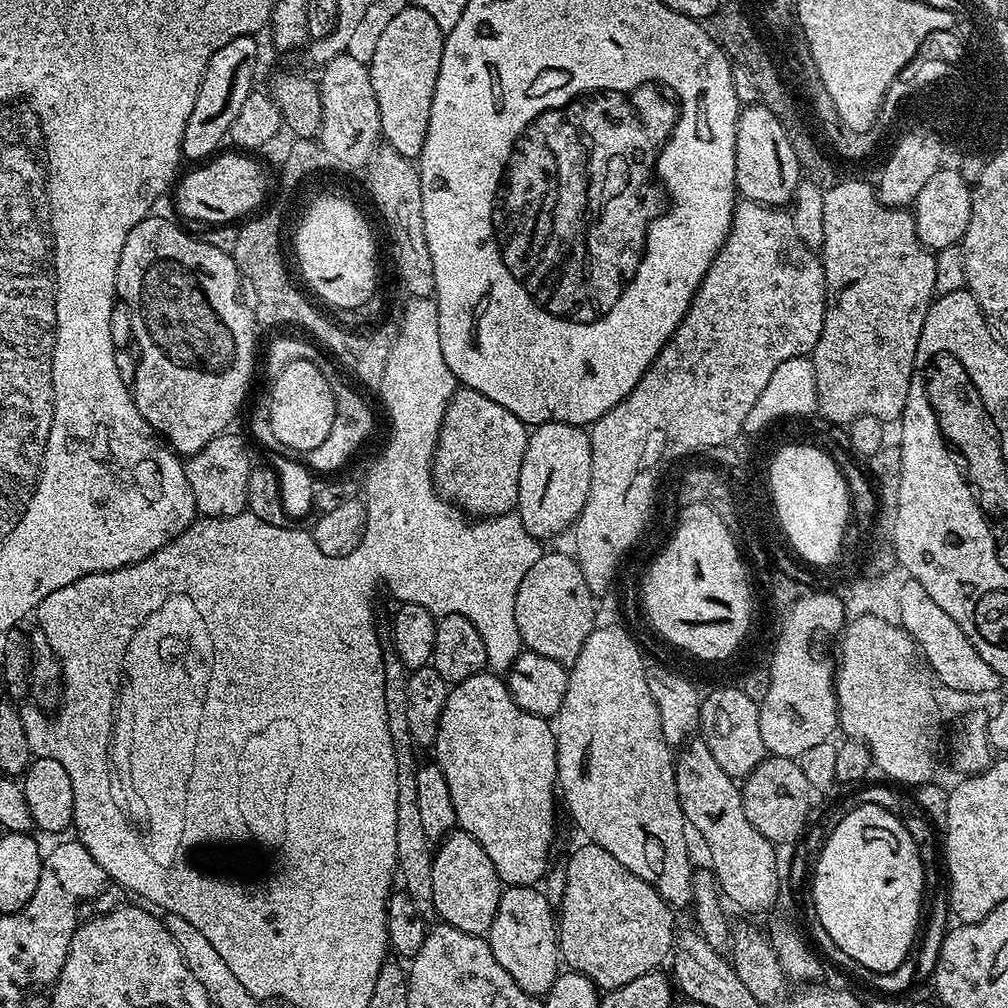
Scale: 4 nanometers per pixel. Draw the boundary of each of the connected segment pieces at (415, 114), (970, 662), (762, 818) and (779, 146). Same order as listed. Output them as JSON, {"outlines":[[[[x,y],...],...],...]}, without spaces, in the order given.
{"outlines":[[[[409,6],[395,15],[381,36],[374,40],[372,60],[367,61],[370,86],[374,86],[374,98],[378,98],[383,143],[410,161],[420,157],[422,146],[426,146],[430,106],[434,102],[434,86],[438,86],[445,35],[425,10]]],[[[912,579],[903,589],[904,596],[900,596],[899,606],[900,612],[904,612],[904,622],[900,627],[911,633],[931,675],[937,681],[940,679],[952,692],[965,692],[968,696],[992,692],[1002,684],[1002,678],[990,666],[990,662],[985,662],[982,654],[974,650],[970,638],[962,634],[958,622],[954,622],[954,618],[950,618],[950,614],[946,614],[946,610],[942,610],[934,598],[930,598],[922,582]]],[[[769,755],[749,776],[743,777],[740,793],[750,826],[754,826],[754,830],[758,830],[758,834],[766,837],[771,844],[791,845],[805,835],[810,824],[808,807],[812,804],[814,793],[795,759]]],[[[759,102],[741,107],[736,127],[736,189],[739,195],[756,204],[788,206],[801,179],[800,159],[779,118]]]]}

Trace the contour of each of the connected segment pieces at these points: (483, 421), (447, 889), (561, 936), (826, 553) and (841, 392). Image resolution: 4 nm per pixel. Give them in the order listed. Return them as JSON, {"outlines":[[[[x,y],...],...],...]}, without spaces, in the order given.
{"outlines":[[[[457,387],[452,399],[448,401],[448,409],[432,457],[432,480],[436,483],[437,492],[449,504],[455,504],[457,508],[476,518],[509,515],[516,507],[518,474],[522,470],[522,457],[526,454],[529,431],[529,425],[510,414],[506,406],[490,402],[490,398],[478,394],[472,388]]],[[[453,830],[439,841],[432,858],[434,906],[443,923],[475,936],[484,936],[494,922],[502,885],[494,870],[494,862],[486,858],[486,850],[470,838],[470,834]]],[[[591,842],[581,843],[581,848],[576,848],[569,858],[568,864],[564,868],[566,874],[566,890],[562,894],[562,902],[558,909],[558,943],[560,945],[560,959],[571,971],[581,972],[586,978],[590,978],[590,982],[595,984],[597,989],[611,990],[618,986],[626,986],[626,982],[634,982],[634,978],[642,978],[642,974],[657,971],[661,967],[660,963],[669,959],[670,953],[674,947],[674,941],[678,935],[678,927],[672,921],[674,909],[671,904],[667,904],[658,894],[658,890],[654,890],[654,886],[650,886],[650,882],[642,882],[642,878],[638,878],[634,874],[630,874],[630,870],[626,870],[626,866],[622,866],[622,862],[618,862],[618,858],[614,858],[614,854],[606,854],[606,850],[602,850],[602,846]]],[[[793,442],[784,452],[778,452],[776,462],[772,467],[772,482],[775,487],[776,504],[780,517],[776,522],[784,523],[780,529],[783,539],[792,536],[787,545],[800,548],[808,560],[829,560],[832,565],[839,561],[840,547],[844,544],[844,531],[848,528],[848,515],[852,512],[852,500],[848,497],[848,484],[840,473],[840,468],[820,448],[812,444]]],[[[837,179],[831,186],[824,188],[824,201],[822,202],[822,219],[826,229],[826,242],[822,249],[822,263],[824,265],[824,287],[826,289],[826,303],[824,305],[824,321],[822,334],[810,353],[814,366],[814,382],[816,383],[816,406],[819,415],[824,415],[832,424],[846,426],[854,418],[873,416],[885,422],[899,421],[904,413],[906,396],[912,392],[914,377],[912,371],[918,368],[916,351],[918,338],[922,334],[922,322],[926,322],[926,310],[930,310],[936,296],[936,274],[934,264],[936,257],[933,249],[928,248],[918,238],[915,215],[908,208],[887,208],[880,201],[877,189],[872,188],[864,180]]]]}

